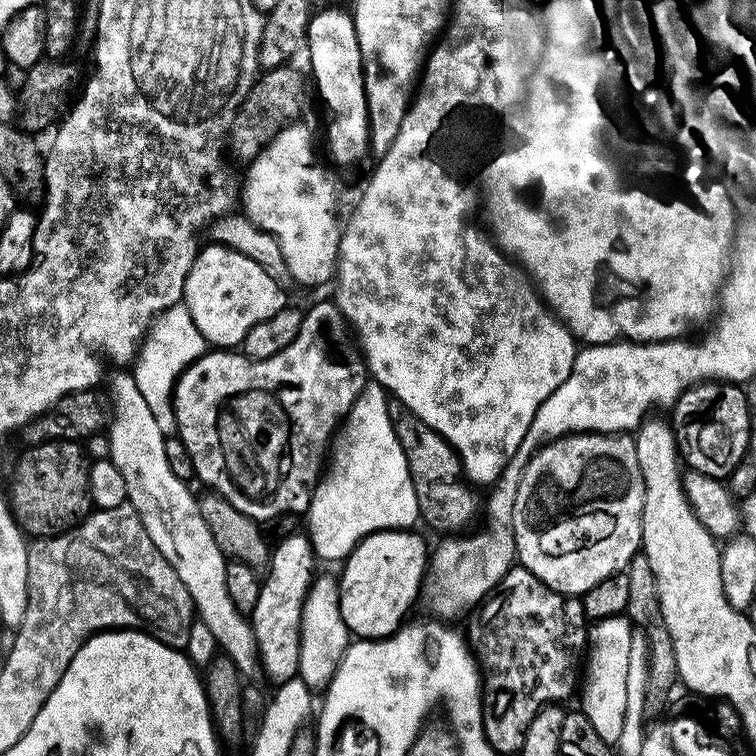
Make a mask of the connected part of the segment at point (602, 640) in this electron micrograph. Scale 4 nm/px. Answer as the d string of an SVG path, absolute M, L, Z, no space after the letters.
M622 615L595 621L591 627L586 636L588 645L586 675L582 680L582 692L584 688L582 711L586 714L586 718L590 718L590 726L598 730L598 738L602 738L612 746L622 734L623 719L626 718L626 668L629 665L634 624L627 615Z

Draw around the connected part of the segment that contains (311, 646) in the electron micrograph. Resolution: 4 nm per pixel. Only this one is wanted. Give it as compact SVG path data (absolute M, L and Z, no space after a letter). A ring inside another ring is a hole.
M317 575L308 597L304 599L304 613L300 623L300 671L298 677L308 689L327 689L350 643L350 633L340 609L340 586L335 575Z

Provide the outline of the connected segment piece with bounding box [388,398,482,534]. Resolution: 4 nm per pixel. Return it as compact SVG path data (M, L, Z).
M389 399L388 413L398 446L402 446L402 454L406 454L406 466L410 470L414 494L418 498L420 520L428 523L434 531L444 532L440 534L463 533L460 531L475 518L476 507L479 504L481 507L482 500L476 497L477 489L466 479L456 451L401 400Z

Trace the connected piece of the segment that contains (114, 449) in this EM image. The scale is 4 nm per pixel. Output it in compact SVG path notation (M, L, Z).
M128 370L117 372L120 373L112 380L111 414L106 432L107 455L125 479L127 503L138 514L143 529L158 547L158 552L182 579L199 621L213 634L221 651L235 662L245 681L262 680L264 675L259 665L252 625L234 606L226 590L225 566L228 562L202 518L199 499L188 490L189 485L170 470L165 450L166 436L154 422L150 407L135 385L133 373Z

